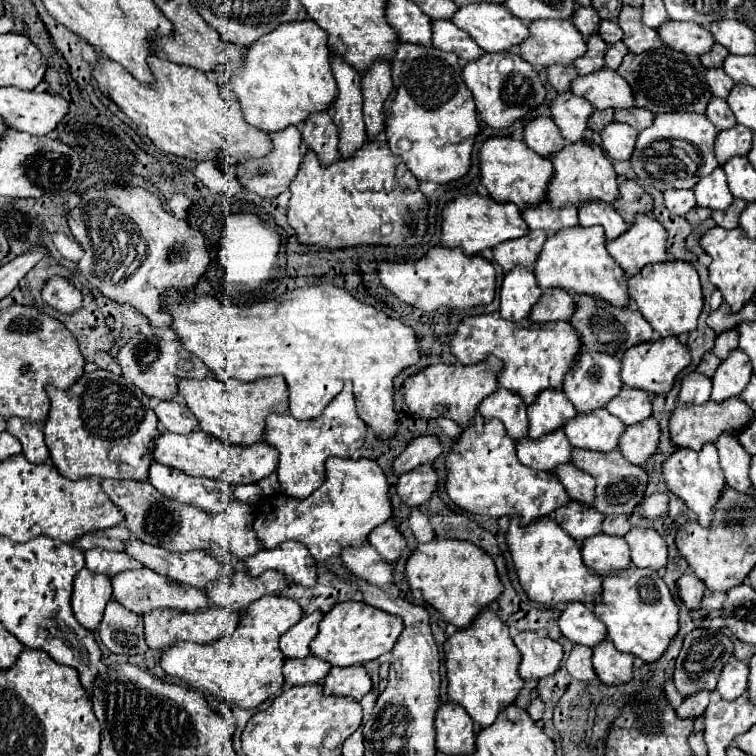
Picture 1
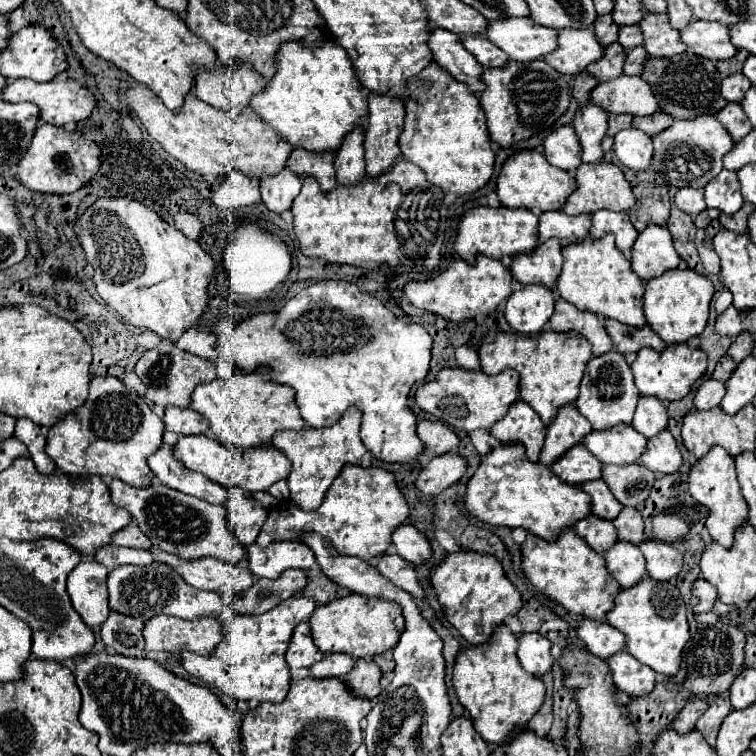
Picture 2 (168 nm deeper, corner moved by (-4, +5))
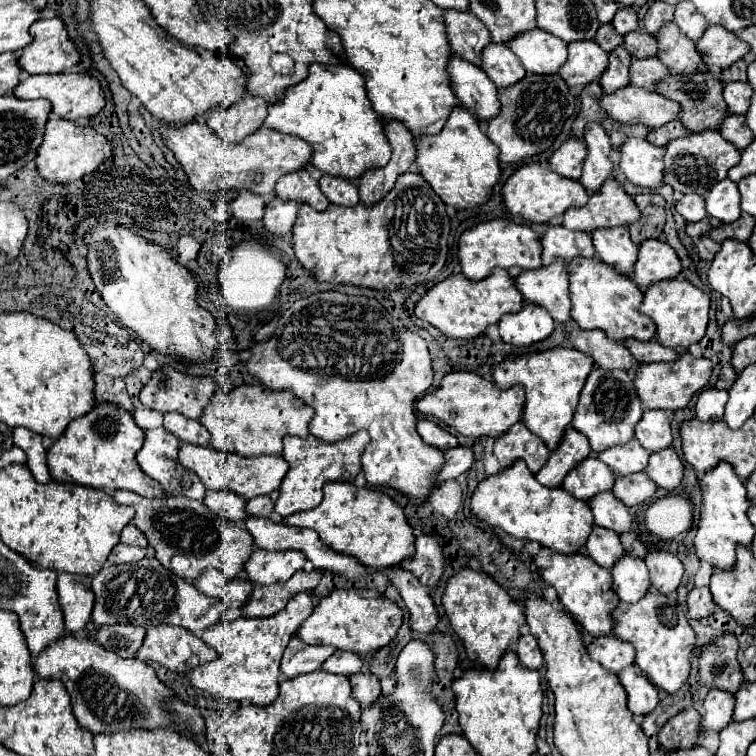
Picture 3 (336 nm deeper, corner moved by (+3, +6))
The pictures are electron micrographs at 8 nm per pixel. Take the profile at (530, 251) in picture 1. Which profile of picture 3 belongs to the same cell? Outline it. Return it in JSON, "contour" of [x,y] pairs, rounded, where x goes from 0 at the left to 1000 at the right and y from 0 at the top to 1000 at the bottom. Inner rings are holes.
{"contour":[[[730,345],[725,353],[714,353],[714,356],[696,356],[683,366],[683,380],[685,385],[693,390],[696,398],[709,401],[714,406],[720,406],[733,425],[746,427],[754,422],[754,390],[751,390],[751,361],[749,361],[749,348],[741,345]]]}

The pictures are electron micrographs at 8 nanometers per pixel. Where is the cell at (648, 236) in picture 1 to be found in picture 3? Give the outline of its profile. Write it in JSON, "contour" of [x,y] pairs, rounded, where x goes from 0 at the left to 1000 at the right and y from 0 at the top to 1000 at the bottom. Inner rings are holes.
{"contour":[[[854,316],[847,324],[836,369],[847,380],[857,380],[876,369],[892,369],[899,361],[899,356],[899,343],[881,319]]]}

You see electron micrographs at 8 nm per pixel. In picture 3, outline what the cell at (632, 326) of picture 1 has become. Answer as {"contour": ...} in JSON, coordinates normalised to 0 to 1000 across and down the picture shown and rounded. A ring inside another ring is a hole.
{"contour":[[[825,451],[833,470],[847,480],[870,480],[870,478],[894,478],[897,467],[870,456],[870,451]]]}

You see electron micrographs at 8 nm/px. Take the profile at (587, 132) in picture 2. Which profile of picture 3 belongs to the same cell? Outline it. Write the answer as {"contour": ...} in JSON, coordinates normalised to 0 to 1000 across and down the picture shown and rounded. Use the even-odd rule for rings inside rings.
{"contour":[[[780,163],[772,171],[772,189],[778,205],[775,213],[770,216],[767,242],[775,247],[778,255],[786,255],[810,231],[810,213],[804,210],[810,192],[802,171],[794,163]]]}

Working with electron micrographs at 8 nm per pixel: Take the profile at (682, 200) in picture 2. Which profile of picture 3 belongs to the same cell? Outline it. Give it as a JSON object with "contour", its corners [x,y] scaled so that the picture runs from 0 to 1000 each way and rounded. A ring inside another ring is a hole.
{"contour":[[[902,258],[902,263],[894,269],[894,279],[910,295],[918,295],[918,292],[937,287],[937,282],[931,276],[931,261],[926,261],[926,258]]]}

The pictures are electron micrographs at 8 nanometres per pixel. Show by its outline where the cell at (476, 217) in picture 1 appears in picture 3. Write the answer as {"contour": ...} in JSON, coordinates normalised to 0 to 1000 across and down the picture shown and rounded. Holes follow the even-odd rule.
{"contour":[[[667,287],[638,292],[616,303],[606,319],[606,343],[611,351],[611,361],[622,366],[624,372],[635,372],[646,366],[653,353],[672,356],[683,351],[688,356],[709,356],[717,351],[714,335],[717,335],[717,327],[704,300],[696,295],[683,295],[680,290],[667,290]]]}

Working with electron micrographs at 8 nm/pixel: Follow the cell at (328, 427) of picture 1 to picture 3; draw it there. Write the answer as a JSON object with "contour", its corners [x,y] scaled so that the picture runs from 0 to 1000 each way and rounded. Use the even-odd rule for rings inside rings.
{"contour":[[[479,567],[474,573],[466,573],[463,578],[444,583],[444,586],[429,586],[421,578],[407,575],[405,581],[399,578],[376,578],[376,594],[373,604],[384,612],[384,620],[370,642],[370,657],[365,663],[362,676],[373,684],[381,684],[394,676],[415,673],[426,663],[426,642],[431,636],[468,636],[474,623],[479,620],[476,615],[476,602],[487,586],[487,573]]]}

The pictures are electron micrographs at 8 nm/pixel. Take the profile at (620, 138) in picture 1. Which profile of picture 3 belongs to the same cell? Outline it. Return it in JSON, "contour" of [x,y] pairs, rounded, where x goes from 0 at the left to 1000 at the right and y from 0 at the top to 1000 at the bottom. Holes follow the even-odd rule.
{"contour":[[[831,181],[820,194],[820,226],[847,247],[870,247],[878,242],[876,231],[878,197],[857,189],[854,184]]]}

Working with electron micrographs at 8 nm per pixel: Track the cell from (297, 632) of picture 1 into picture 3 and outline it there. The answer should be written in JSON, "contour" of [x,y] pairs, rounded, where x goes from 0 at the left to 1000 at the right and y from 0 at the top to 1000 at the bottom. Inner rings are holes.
{"contour":[[[389,840],[376,861],[370,888],[386,898],[399,890],[413,890],[418,888],[444,858],[442,856],[410,856],[399,851],[394,840]]]}

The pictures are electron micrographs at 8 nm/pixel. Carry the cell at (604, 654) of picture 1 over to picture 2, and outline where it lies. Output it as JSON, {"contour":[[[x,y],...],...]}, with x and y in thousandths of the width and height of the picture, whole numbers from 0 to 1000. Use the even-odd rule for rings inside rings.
{"contour":[[[821,862],[816,865],[816,870],[803,873],[803,878],[808,884],[813,907],[829,921],[845,923],[845,921],[856,921],[864,915],[869,905],[866,902],[869,892],[858,886],[858,881],[851,881],[848,876],[843,876],[835,865]]]}

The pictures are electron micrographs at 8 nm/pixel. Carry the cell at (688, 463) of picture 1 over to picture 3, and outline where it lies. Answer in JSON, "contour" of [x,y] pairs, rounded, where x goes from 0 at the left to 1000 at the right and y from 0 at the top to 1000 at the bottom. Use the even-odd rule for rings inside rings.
{"contour":[[[952,610],[931,631],[926,631],[923,642],[929,649],[929,679],[918,713],[923,737],[944,750],[968,753],[974,742],[974,731],[971,731],[974,721],[976,718],[992,721],[997,710],[997,697],[987,684],[987,673],[989,673],[987,644],[979,636],[979,631],[971,626],[971,618],[960,615],[960,610]]]}

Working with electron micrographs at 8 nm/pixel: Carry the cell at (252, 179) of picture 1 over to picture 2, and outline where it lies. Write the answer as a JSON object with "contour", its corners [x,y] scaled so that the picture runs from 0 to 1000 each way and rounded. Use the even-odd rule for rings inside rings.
{"contour":[[[382,222],[372,225],[372,230],[361,235],[345,238],[348,270],[364,283],[385,278],[385,270],[396,257],[396,251],[398,251],[398,235],[393,235],[393,230],[382,230]]]}

